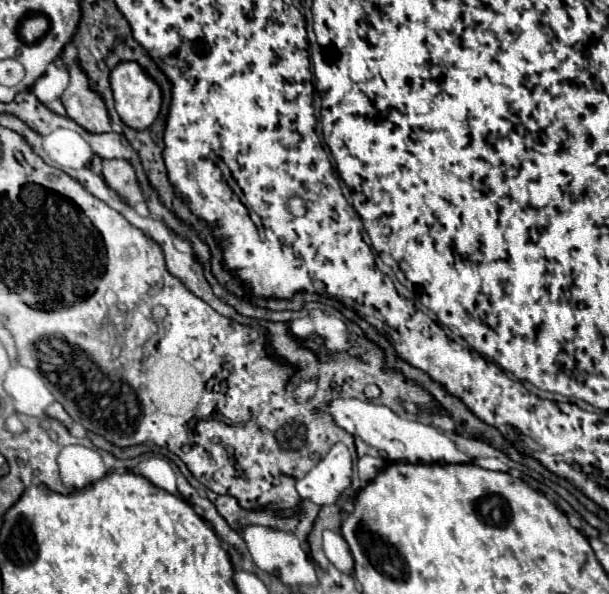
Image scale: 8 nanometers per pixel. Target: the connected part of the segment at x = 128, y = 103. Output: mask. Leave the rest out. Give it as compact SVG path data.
M139 62L119 64L119 68L111 72L111 88L115 108L127 126L143 130L153 124L163 102L161 88Z

